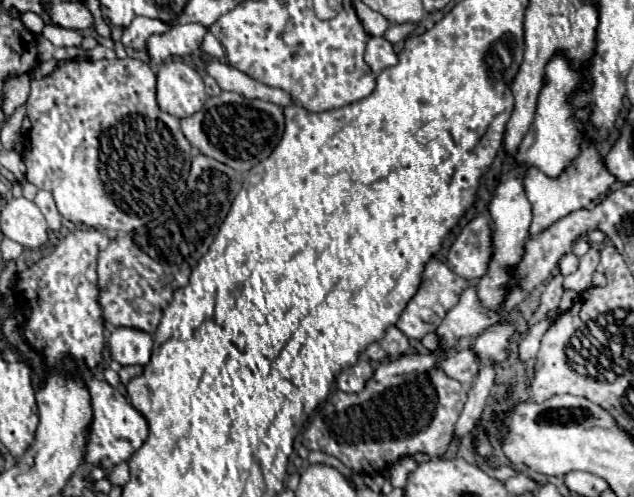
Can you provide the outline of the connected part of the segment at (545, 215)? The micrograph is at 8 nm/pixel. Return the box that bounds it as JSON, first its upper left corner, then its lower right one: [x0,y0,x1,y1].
[525,128,615,234]

